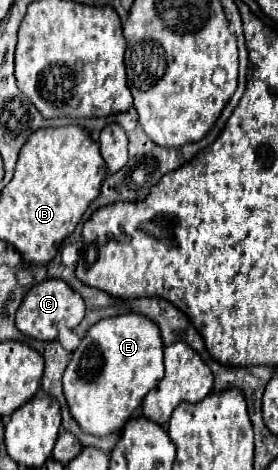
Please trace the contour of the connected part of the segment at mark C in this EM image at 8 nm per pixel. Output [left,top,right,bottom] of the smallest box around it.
[16,279,84,341]

